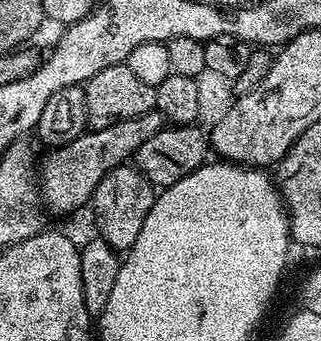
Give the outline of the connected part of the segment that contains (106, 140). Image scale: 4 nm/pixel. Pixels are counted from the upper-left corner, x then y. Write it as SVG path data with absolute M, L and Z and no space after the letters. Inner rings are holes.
M154 109L148 114L133 116L133 120L121 120L109 128L88 129L81 136L77 136L77 140L48 149L44 158L42 155L41 165L37 170L41 179L42 201L44 203L47 201L48 208L55 214L65 214L69 210L86 207L91 197L95 195L97 184L101 184L104 176L113 168L134 159L137 148L141 148L145 140L157 136L157 132L161 132L164 128L163 115Z

